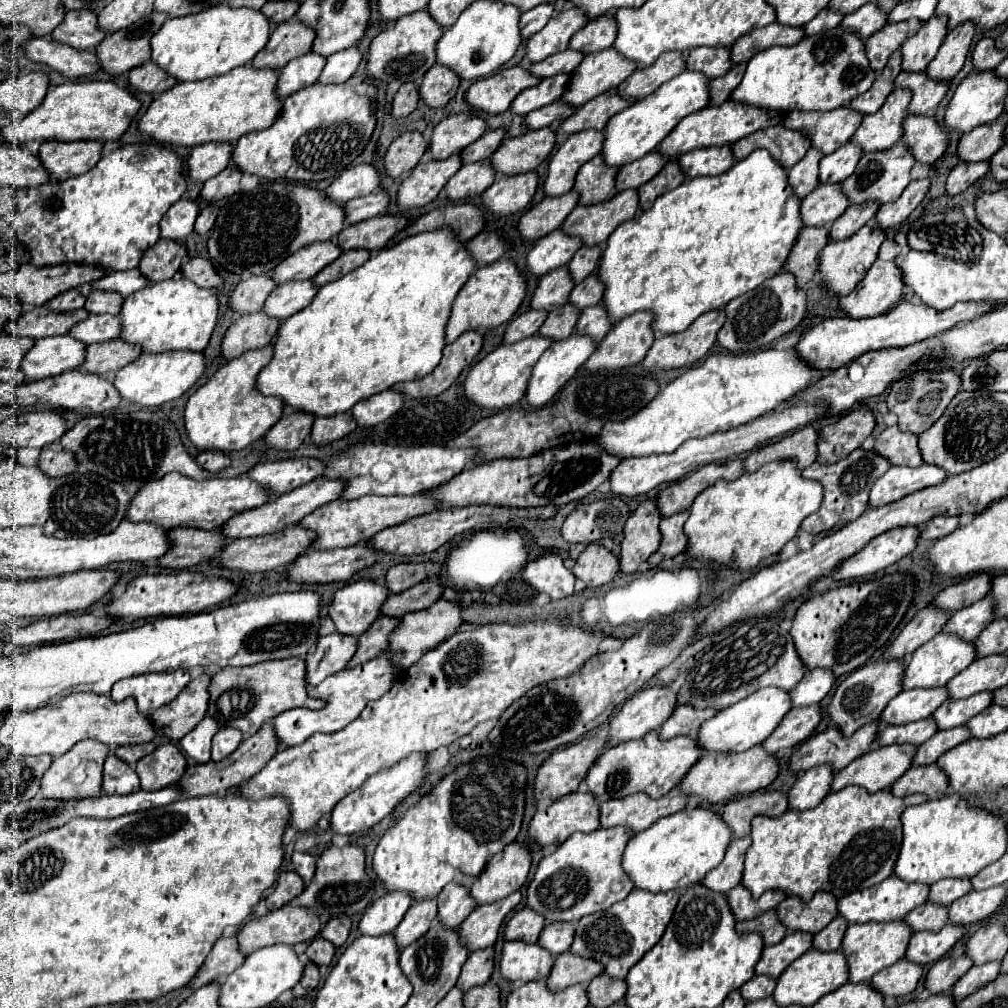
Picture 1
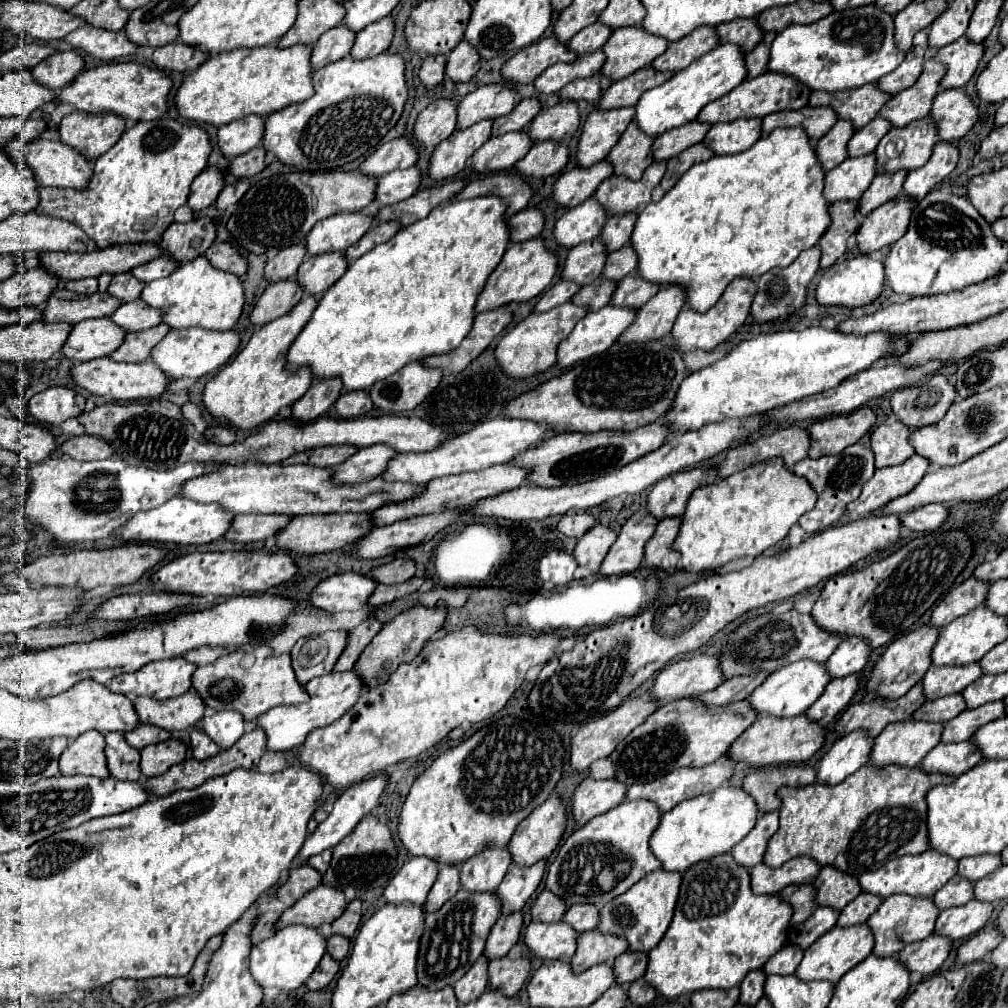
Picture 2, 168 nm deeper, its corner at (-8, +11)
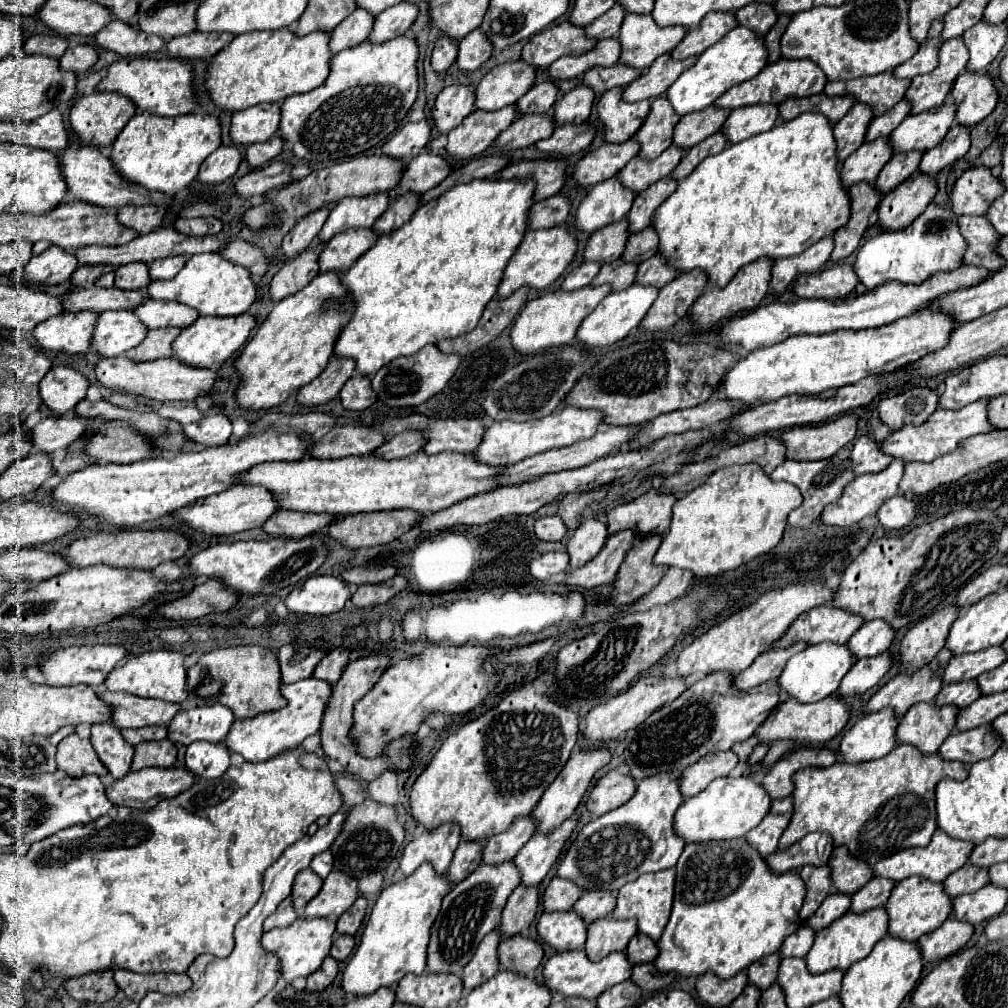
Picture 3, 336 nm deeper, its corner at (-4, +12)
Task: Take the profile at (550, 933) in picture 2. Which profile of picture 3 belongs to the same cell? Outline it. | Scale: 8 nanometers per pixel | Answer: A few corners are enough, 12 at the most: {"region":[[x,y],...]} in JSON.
{"region":[[575,911],[543,913],[537,935],[555,951],[585,945]]}

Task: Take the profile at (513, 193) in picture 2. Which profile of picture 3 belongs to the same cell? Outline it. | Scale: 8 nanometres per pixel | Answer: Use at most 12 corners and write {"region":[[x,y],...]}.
{"region":[[551,159],[515,161],[501,179],[535,181],[533,201],[563,187],[565,165]]}

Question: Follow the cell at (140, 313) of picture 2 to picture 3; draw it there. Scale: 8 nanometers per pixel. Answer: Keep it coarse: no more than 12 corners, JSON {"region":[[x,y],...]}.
{"region":[[151,301],[133,313],[147,329],[183,328],[199,317],[175,301]]}

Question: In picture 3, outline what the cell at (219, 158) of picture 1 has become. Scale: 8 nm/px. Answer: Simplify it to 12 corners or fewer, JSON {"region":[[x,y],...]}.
{"region":[[279,105],[231,117],[237,147],[267,141],[279,129]]}

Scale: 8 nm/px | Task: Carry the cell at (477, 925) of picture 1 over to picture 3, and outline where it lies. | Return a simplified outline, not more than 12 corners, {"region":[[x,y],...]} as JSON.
{"region":[[577,819],[533,835],[513,859],[521,885],[543,881]]}

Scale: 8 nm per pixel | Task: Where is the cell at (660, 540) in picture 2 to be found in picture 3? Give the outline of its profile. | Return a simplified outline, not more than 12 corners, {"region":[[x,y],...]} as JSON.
{"region":[[663,535],[637,537],[617,579],[613,601],[633,603],[667,573],[653,555]]}

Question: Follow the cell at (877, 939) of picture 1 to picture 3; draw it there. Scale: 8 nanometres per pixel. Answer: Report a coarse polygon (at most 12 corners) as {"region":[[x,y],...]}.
{"region":[[909,877],[885,911],[889,937],[917,941],[951,915],[943,883]]}

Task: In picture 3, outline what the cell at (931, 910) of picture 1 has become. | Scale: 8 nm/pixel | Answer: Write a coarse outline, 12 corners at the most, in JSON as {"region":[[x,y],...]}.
{"region":[[963,865],[943,881],[949,897],[987,885],[987,871]]}

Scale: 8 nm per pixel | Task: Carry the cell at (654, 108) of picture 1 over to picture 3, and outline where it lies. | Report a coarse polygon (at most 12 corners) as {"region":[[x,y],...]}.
{"region":[[735,27],[665,91],[703,111],[767,65],[763,39]]}

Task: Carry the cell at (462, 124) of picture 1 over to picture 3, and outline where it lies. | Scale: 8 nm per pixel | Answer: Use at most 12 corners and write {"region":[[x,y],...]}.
{"region":[[523,61],[493,67],[475,89],[475,109],[517,103],[533,85]]}

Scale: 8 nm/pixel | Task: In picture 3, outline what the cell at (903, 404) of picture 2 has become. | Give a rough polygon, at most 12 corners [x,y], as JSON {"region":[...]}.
{"region":[[907,387],[879,401],[893,431],[923,425],[939,407],[929,387]]}

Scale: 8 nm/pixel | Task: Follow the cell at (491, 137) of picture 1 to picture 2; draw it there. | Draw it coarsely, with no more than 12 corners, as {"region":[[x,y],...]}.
{"region":[[537,98],[521,100],[495,120],[493,136],[527,128],[539,114]]}

